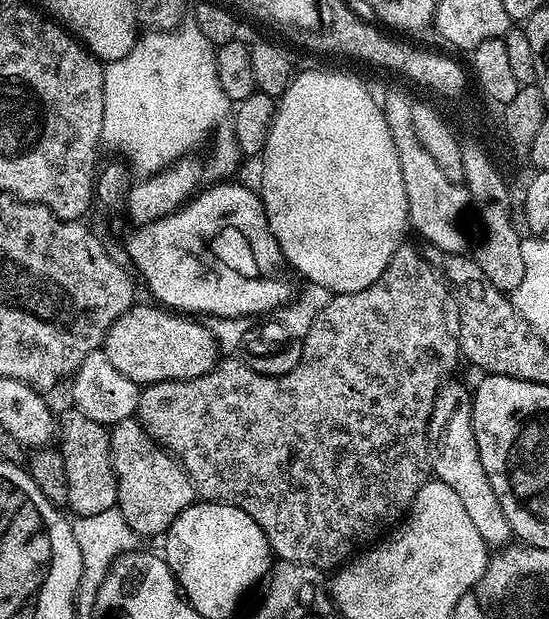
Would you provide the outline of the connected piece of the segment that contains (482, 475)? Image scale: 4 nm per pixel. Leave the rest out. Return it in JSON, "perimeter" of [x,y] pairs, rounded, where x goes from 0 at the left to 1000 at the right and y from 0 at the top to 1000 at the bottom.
{"perimeter":[[[821,617],[803,625],[780,683],[780,721],[787,727],[787,763],[792,774],[812,779],[812,785],[834,798],[849,832],[863,843],[871,863],[878,863],[883,879],[923,880],[934,871],[933,851],[929,843],[922,843],[922,830],[907,811],[907,798],[900,798],[900,785],[893,785],[893,772],[885,772],[885,759],[878,759],[878,740],[871,733],[863,708],[854,628]]]}

